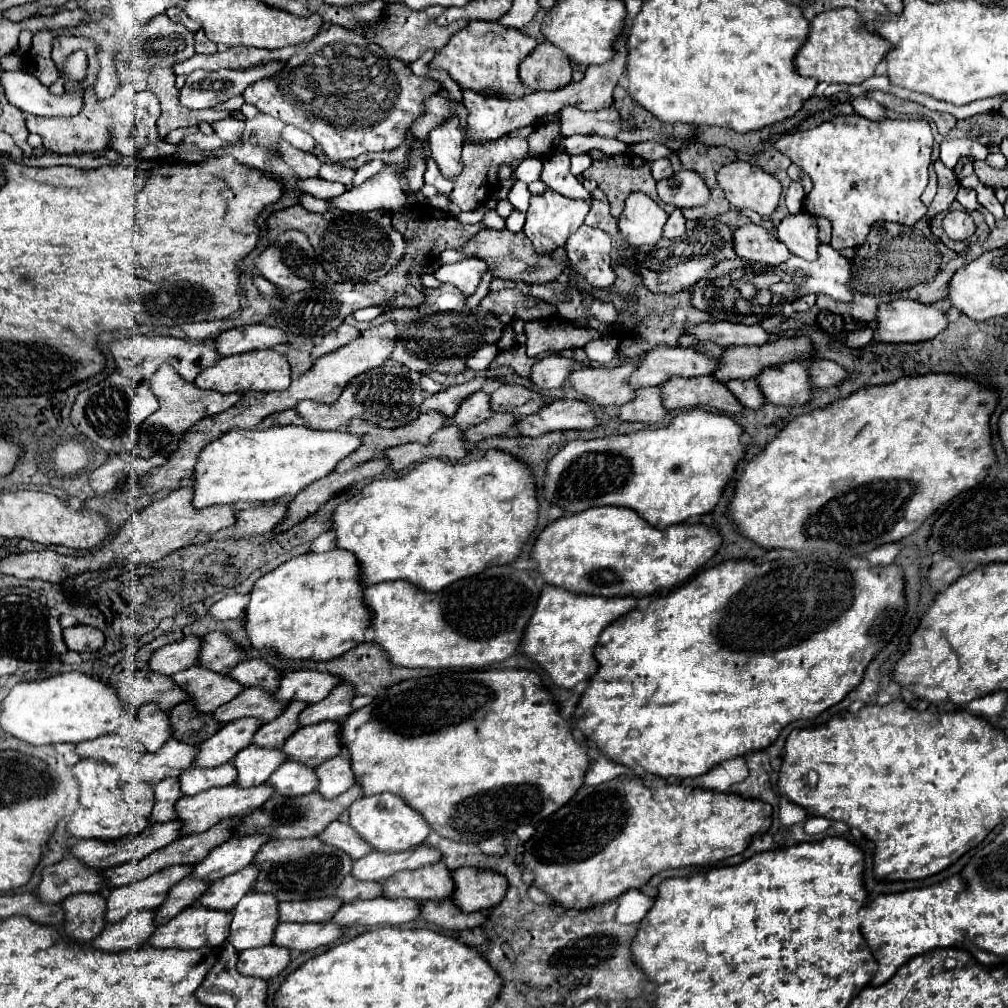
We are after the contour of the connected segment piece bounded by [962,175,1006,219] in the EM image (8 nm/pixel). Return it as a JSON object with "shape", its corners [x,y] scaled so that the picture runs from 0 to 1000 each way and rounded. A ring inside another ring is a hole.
{"shape":[[[962,174],[962,176],[954,178],[954,180],[956,180],[956,186],[964,186],[964,188],[970,191],[970,199],[972,199],[972,203],[976,203],[988,217],[998,217],[998,215],[996,215],[994,201],[986,195],[986,188],[974,184],[974,182],[970,180],[968,174]]]}

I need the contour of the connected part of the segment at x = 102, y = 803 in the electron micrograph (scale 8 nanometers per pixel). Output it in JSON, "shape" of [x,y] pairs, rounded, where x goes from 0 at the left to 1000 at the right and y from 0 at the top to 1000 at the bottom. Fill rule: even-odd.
{"shape":[[[81,753],[71,761],[71,767],[79,775],[79,803],[73,807],[71,814],[67,816],[69,828],[77,832],[119,832],[119,830],[131,830],[147,818],[149,793],[153,801],[151,779],[121,777],[117,763],[107,757],[97,757],[97,753]]]}

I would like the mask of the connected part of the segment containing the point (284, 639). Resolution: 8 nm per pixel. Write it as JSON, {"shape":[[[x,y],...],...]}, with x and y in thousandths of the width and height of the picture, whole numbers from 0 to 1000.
{"shape":[[[333,543],[323,549],[302,549],[280,559],[272,566],[264,568],[252,578],[250,594],[244,602],[244,626],[252,642],[272,644],[284,654],[331,654],[355,638],[363,636],[363,624],[367,622],[367,606],[359,598],[363,582],[355,582],[355,555],[347,547],[335,547]]]}

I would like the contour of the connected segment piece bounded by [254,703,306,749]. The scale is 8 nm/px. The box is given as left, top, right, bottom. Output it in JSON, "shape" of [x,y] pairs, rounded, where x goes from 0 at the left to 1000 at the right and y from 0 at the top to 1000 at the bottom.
{"shape":[[[288,697],[286,703],[276,713],[262,717],[254,725],[252,737],[256,741],[276,743],[288,729],[292,729],[292,725],[296,725],[296,709],[302,701],[304,701],[304,697]]]}

